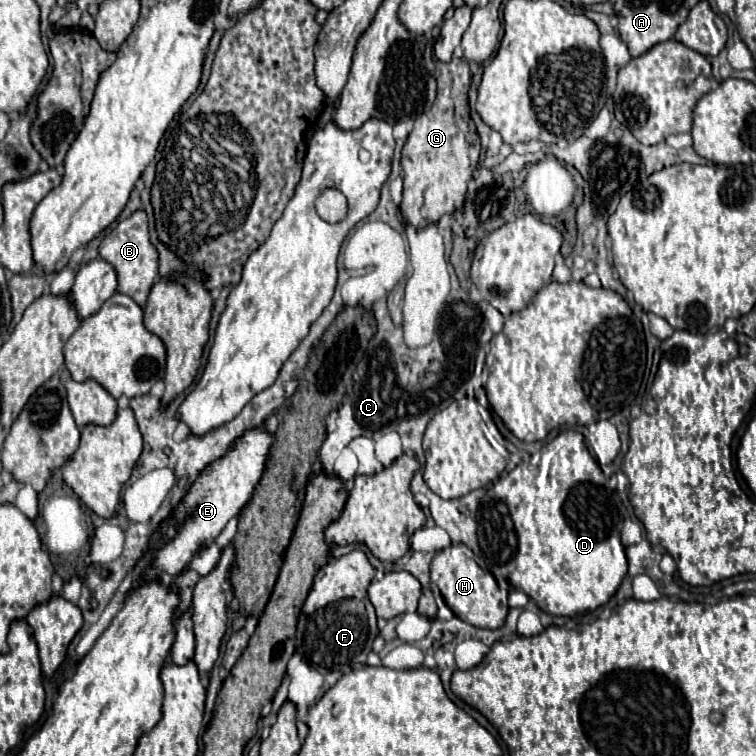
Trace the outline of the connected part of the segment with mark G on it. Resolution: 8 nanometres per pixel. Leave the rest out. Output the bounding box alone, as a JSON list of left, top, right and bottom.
[400,56,480,228]

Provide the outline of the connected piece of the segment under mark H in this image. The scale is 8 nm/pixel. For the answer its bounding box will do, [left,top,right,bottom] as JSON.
[430,544,508,628]

